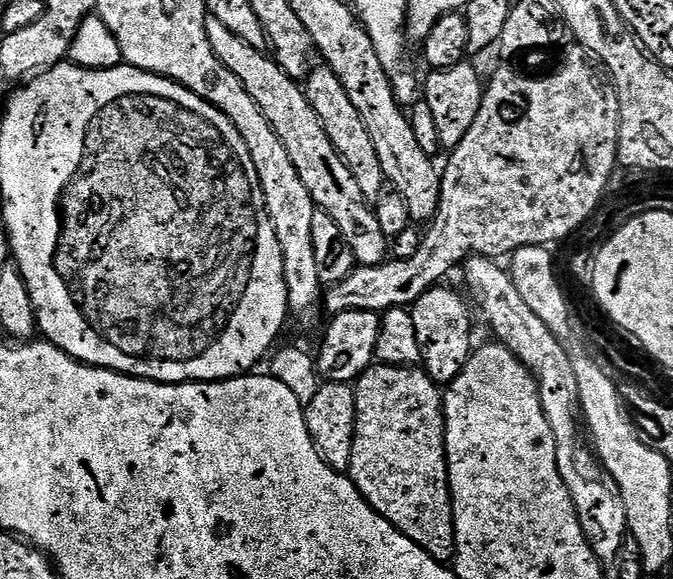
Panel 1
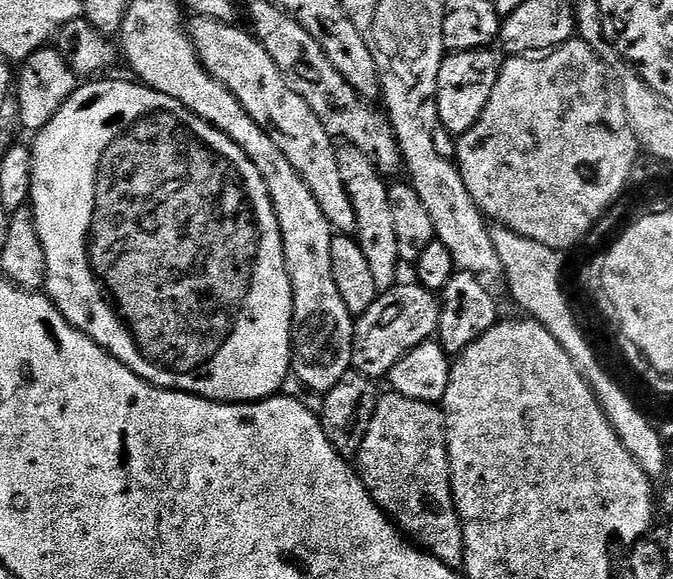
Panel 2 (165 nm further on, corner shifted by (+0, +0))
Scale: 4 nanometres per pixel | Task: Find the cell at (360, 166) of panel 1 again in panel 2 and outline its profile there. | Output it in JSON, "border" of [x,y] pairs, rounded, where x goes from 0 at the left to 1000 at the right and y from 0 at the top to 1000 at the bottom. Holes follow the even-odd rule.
{"border":[[[525,249],[501,254],[499,271],[508,314],[514,321],[514,335],[520,335],[520,349],[526,356],[527,415],[544,442],[562,501],[566,504],[579,499],[591,487],[597,451],[591,439],[591,411],[585,406],[585,375],[579,371],[578,320],[556,287],[556,280],[550,280],[550,273]]]}

